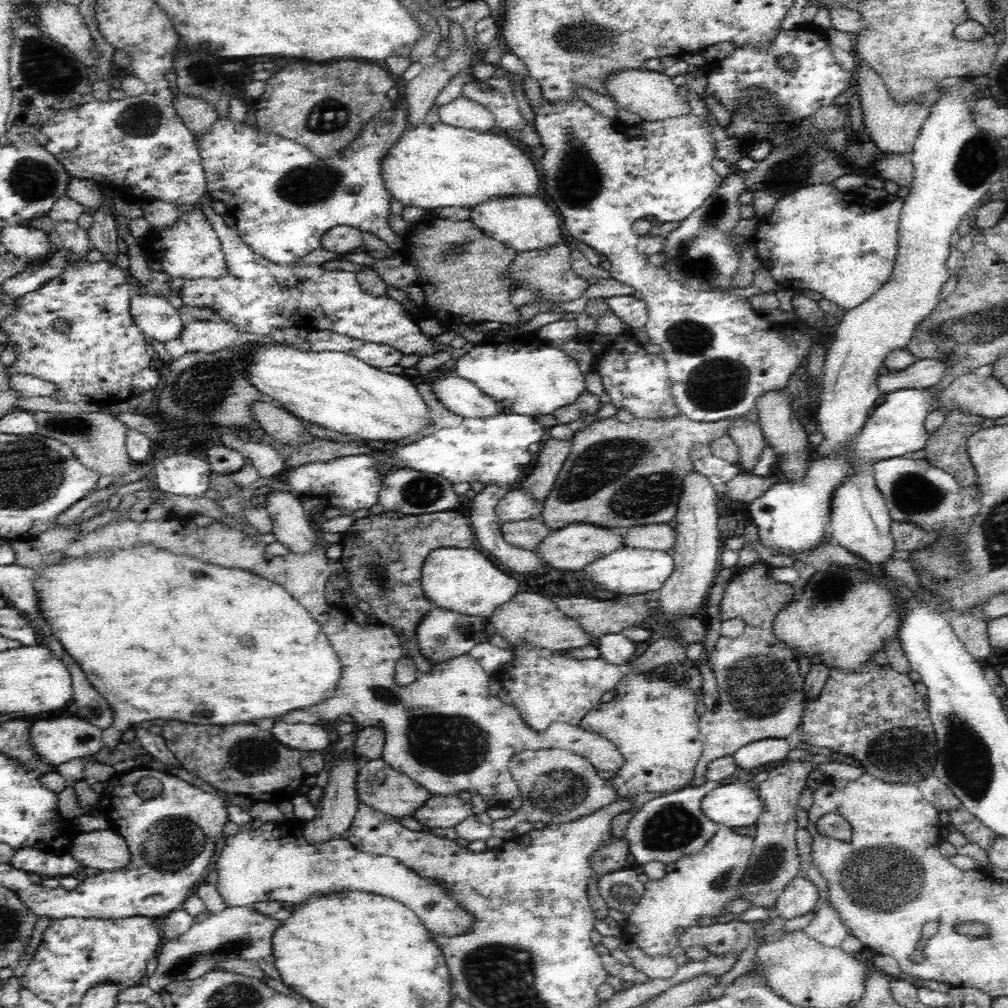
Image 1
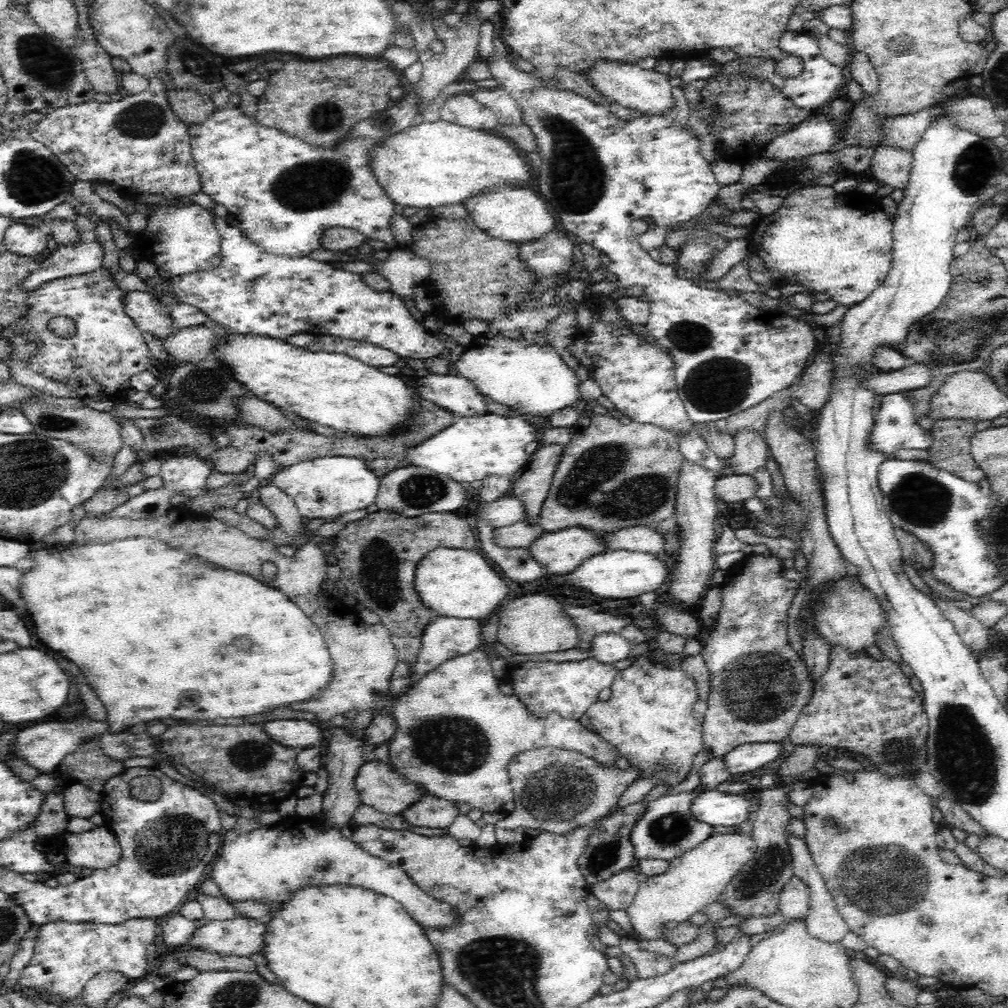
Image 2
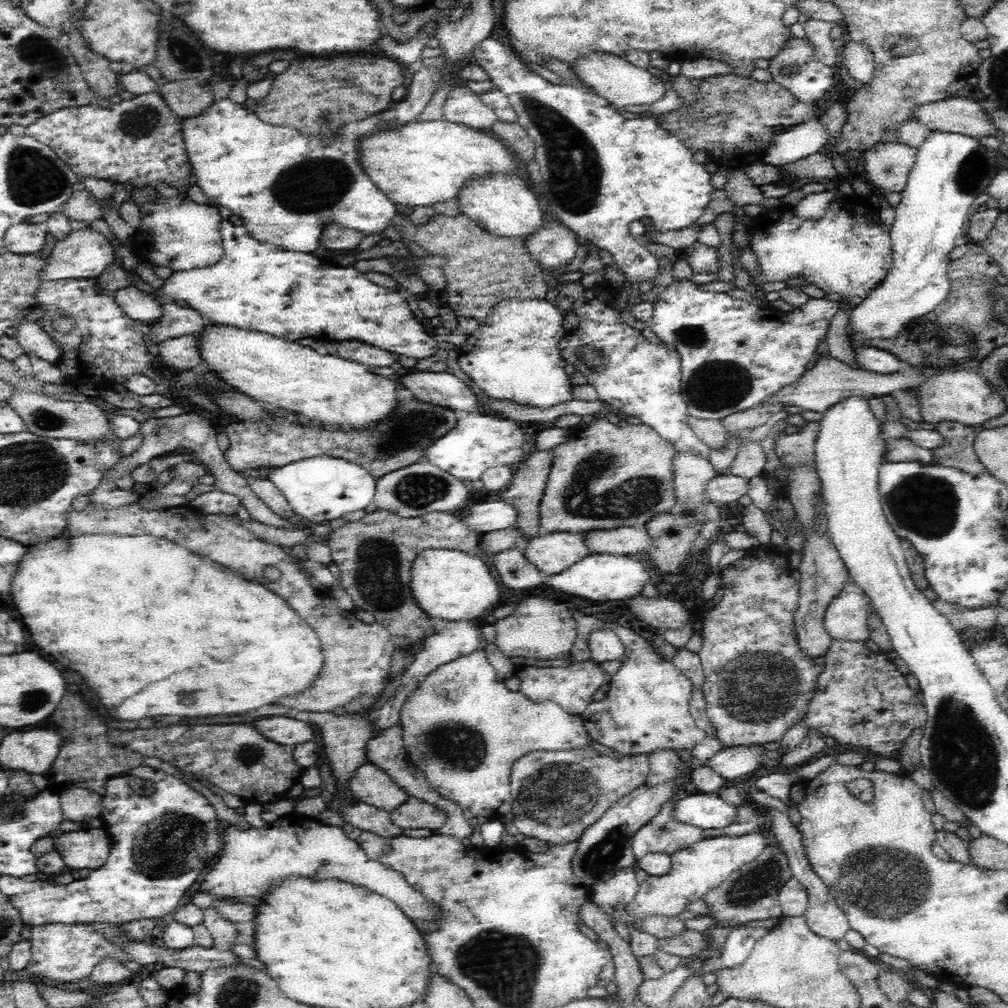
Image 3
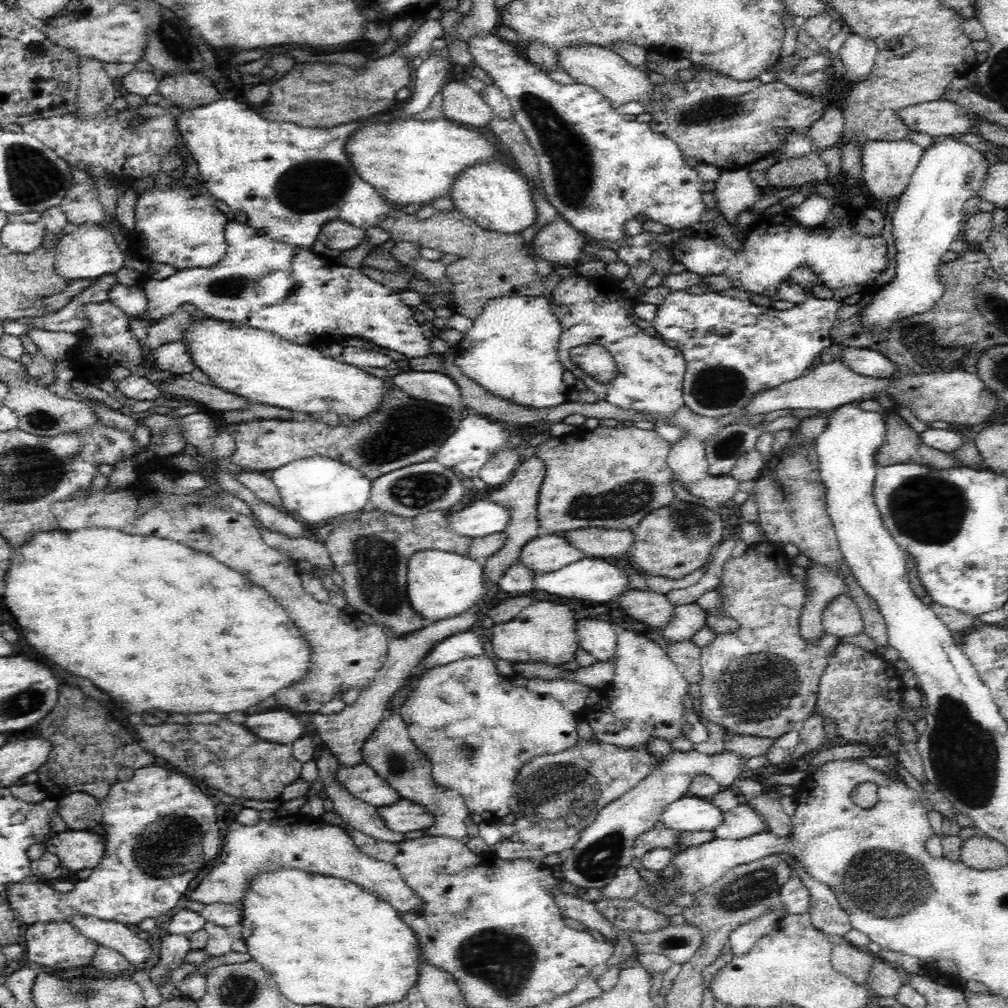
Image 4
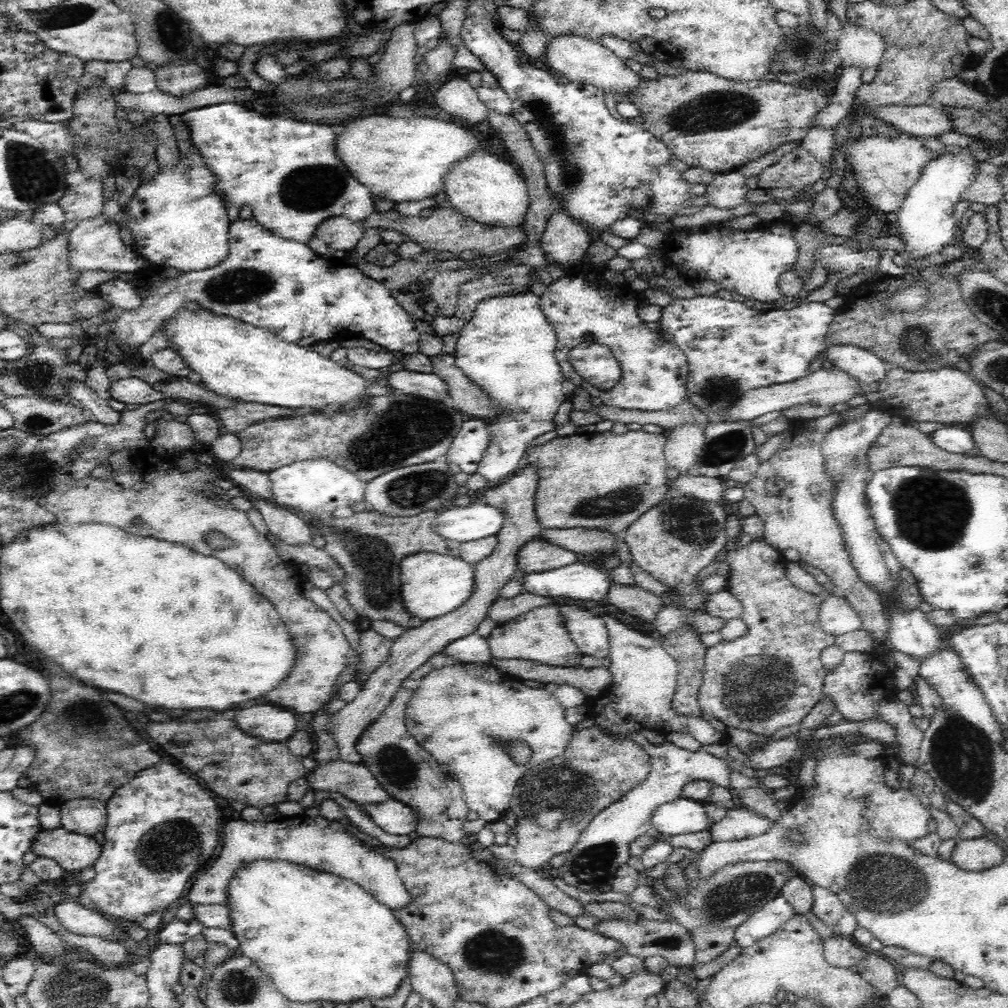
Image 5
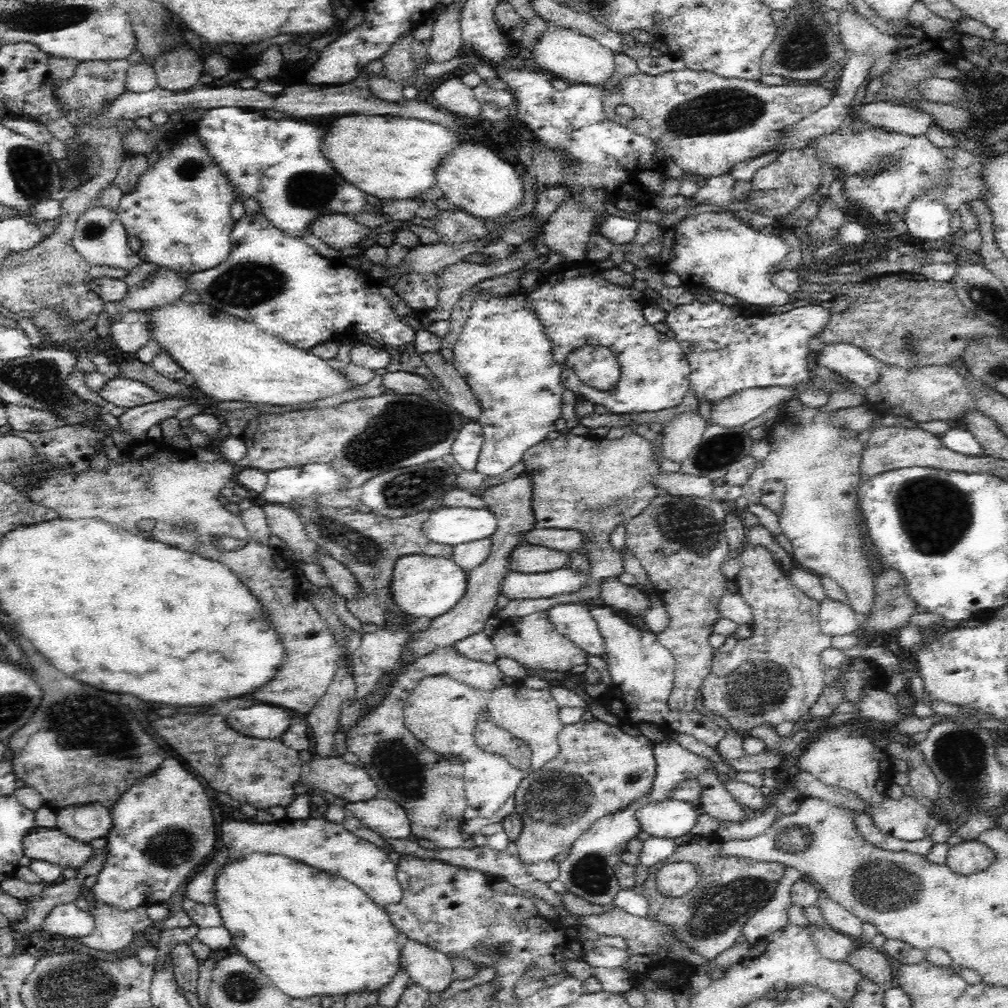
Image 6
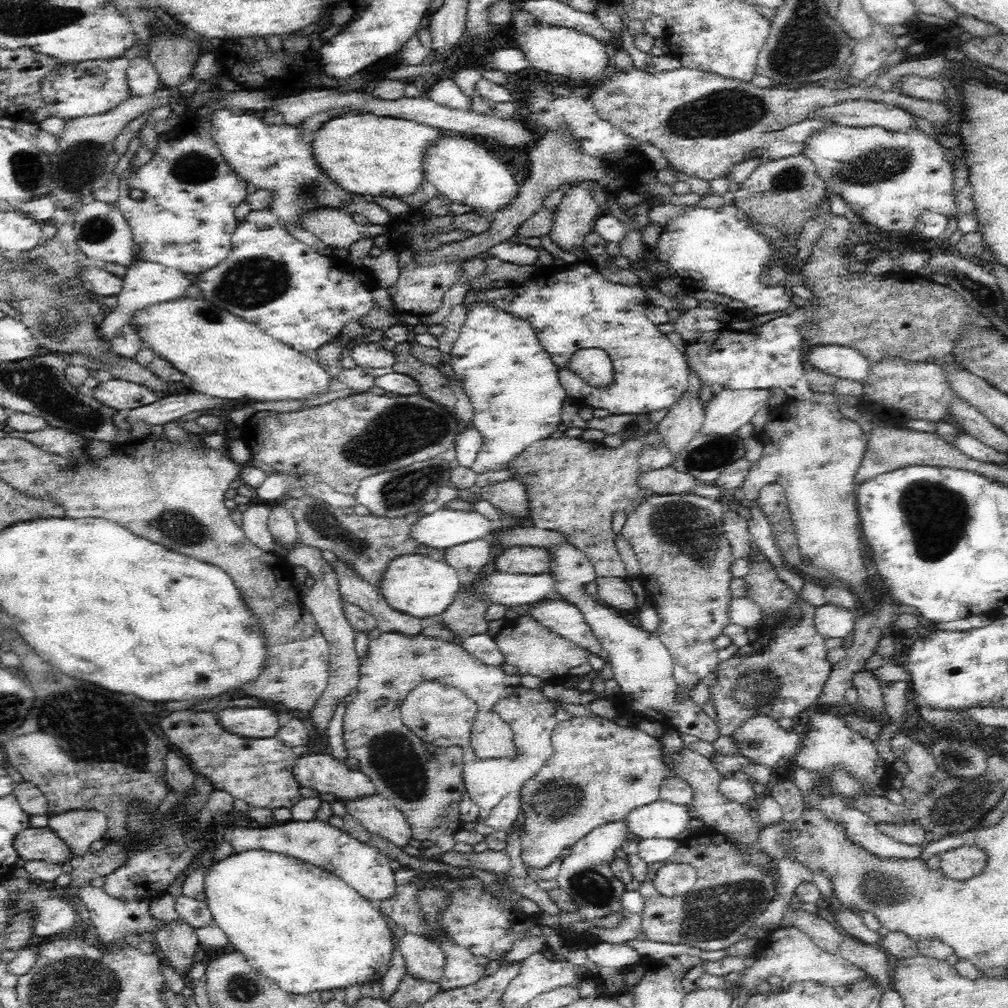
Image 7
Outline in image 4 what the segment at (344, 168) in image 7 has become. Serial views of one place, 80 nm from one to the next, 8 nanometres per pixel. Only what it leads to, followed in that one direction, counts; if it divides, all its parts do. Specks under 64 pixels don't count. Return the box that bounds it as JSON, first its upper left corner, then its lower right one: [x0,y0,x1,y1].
[343,120,500,204]

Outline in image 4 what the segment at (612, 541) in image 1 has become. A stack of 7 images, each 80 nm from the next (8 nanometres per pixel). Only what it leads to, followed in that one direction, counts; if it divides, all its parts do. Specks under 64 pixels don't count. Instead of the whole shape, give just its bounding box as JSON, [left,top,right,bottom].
[519,533,583,574]

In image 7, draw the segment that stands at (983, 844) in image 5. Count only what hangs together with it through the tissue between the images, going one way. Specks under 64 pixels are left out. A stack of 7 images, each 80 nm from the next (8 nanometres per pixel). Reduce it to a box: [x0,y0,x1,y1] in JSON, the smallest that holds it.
[937,845,985,882]

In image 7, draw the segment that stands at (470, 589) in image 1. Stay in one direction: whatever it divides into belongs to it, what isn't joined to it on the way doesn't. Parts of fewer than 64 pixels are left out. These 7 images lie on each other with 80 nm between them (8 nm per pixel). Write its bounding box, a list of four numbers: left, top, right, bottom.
[378,554,462,619]

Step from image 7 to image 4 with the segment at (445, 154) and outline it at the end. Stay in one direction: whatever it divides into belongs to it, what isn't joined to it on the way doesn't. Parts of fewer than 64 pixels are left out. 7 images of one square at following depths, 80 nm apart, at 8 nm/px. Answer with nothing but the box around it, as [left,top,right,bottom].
[448,159,536,233]

